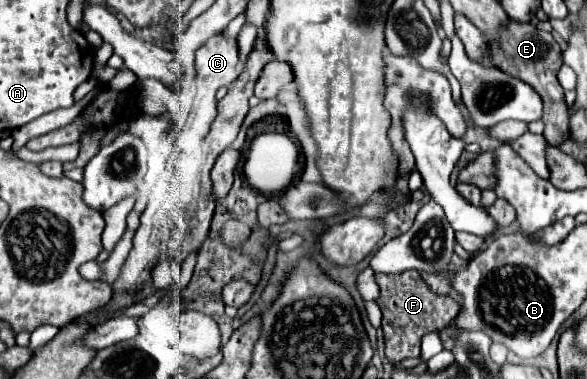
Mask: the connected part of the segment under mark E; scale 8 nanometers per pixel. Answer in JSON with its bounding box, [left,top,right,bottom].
[486,20,568,146]

